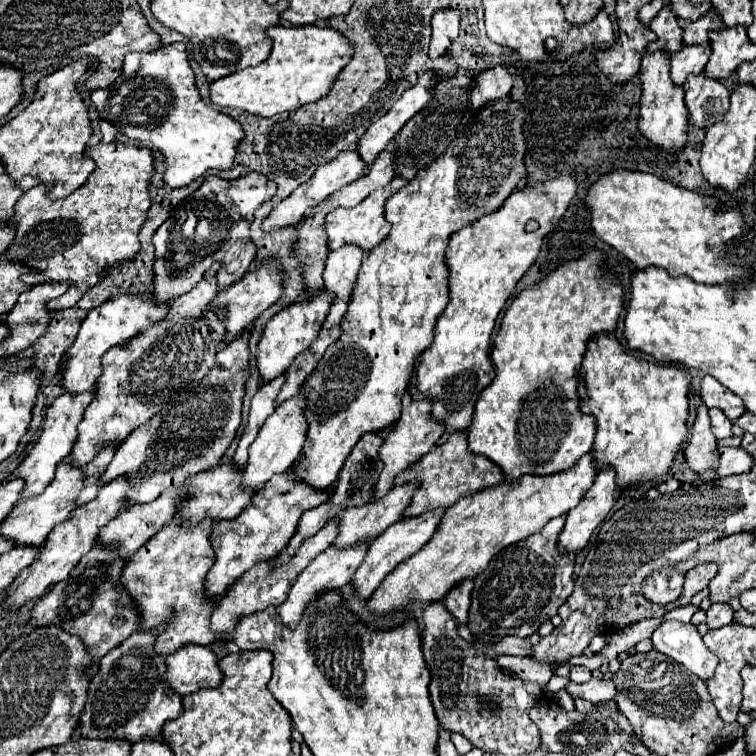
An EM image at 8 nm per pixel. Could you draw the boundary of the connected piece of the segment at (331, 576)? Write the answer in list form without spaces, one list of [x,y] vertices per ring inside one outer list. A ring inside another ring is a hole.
[[[357,544],[357,546],[351,546],[351,548],[343,548],[343,550],[339,550],[335,546],[329,546],[323,554],[319,554],[307,566],[307,570],[303,570],[299,574],[299,578],[295,580],[295,584],[291,588],[289,598],[281,606],[277,606],[277,612],[281,616],[283,626],[289,626],[293,630],[299,624],[299,618],[303,616],[303,612],[311,604],[311,600],[315,600],[319,594],[325,594],[325,592],[331,592],[331,590],[339,590],[345,584],[349,584],[351,582],[351,576],[355,574],[355,570],[359,568],[359,564],[363,562],[367,548],[369,546],[363,546],[363,544]]]

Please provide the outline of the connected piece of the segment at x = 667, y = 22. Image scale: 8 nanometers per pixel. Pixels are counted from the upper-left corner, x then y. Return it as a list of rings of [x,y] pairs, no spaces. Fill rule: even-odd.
[[[665,6],[655,18],[653,22],[649,24],[649,28],[657,34],[657,42],[651,42],[647,46],[649,52],[655,52],[655,50],[663,50],[663,52],[679,52],[683,48],[683,42],[681,42],[681,34],[683,30],[679,28],[677,24],[677,18],[675,14],[671,12],[669,6]]]

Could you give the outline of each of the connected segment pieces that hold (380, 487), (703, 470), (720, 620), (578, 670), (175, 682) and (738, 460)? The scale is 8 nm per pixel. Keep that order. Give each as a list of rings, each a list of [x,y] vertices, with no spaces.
[[[411,400],[409,404],[403,406],[403,412],[401,412],[401,418],[385,432],[383,436],[383,446],[379,448],[379,458],[383,462],[383,470],[379,474],[379,480],[375,484],[375,500],[383,498],[389,490],[391,490],[391,484],[393,484],[393,478],[411,468],[413,462],[419,462],[419,458],[423,454],[427,454],[435,442],[439,440],[439,436],[443,434],[443,424],[435,422],[431,418],[431,402],[427,400]]]
[[[701,404],[697,410],[697,420],[691,430],[691,440],[685,448],[685,460],[691,466],[691,470],[703,480],[711,482],[717,478],[715,470],[719,466],[719,454],[717,454],[717,440],[711,434],[711,424],[707,416],[707,406]]]
[[[711,604],[707,610],[707,626],[709,628],[721,628],[733,622],[733,610],[729,604]]]
[[[571,666],[571,674],[569,674],[571,682],[577,682],[577,684],[583,684],[591,678],[591,670],[585,668],[585,666]]]
[[[185,646],[165,658],[165,680],[171,690],[187,696],[201,688],[217,688],[223,680],[215,654],[205,646]]]
[[[721,446],[721,466],[719,466],[719,476],[731,476],[731,474],[743,474],[755,466],[755,460],[743,450],[743,448],[729,448]]]

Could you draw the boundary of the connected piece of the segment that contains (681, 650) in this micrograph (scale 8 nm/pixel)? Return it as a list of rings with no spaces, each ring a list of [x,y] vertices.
[[[665,620],[653,632],[651,640],[655,650],[671,656],[701,680],[707,682],[715,676],[719,658],[703,644],[703,638],[693,624]]]

